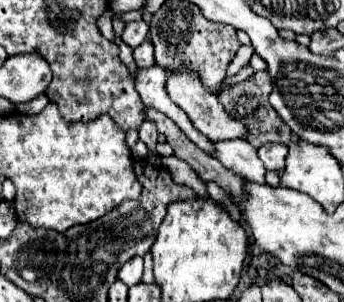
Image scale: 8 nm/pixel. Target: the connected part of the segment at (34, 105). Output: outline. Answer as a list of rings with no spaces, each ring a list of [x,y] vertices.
[[[40,94],[38,98],[34,98],[34,100],[30,100],[30,102],[24,102],[24,104],[18,104],[16,108],[18,108],[18,112],[22,112],[22,114],[38,114],[48,102],[50,102],[50,100],[48,100],[44,94]]]

